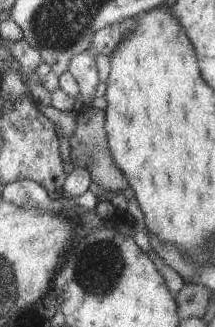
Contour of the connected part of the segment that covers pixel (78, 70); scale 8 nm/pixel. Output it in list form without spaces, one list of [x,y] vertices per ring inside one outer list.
[[[81,52],[70,59],[67,71],[74,77],[79,88],[79,95],[73,104],[74,111],[84,111],[83,108],[90,105],[99,82],[95,60],[88,52]]]

